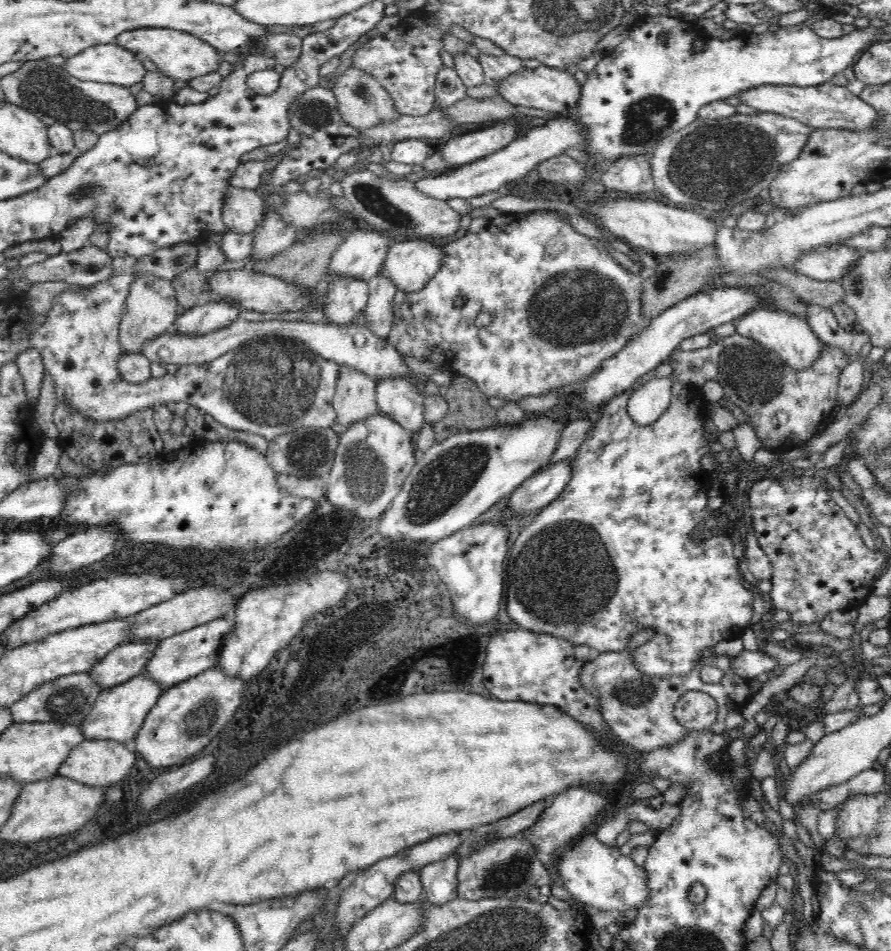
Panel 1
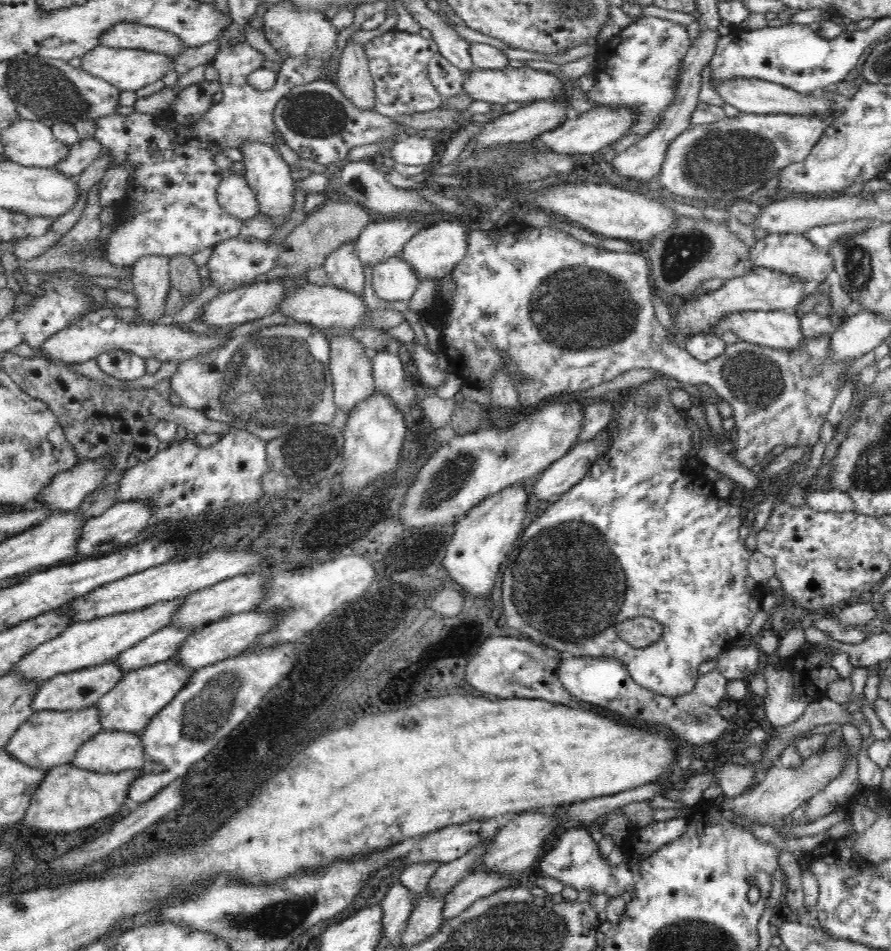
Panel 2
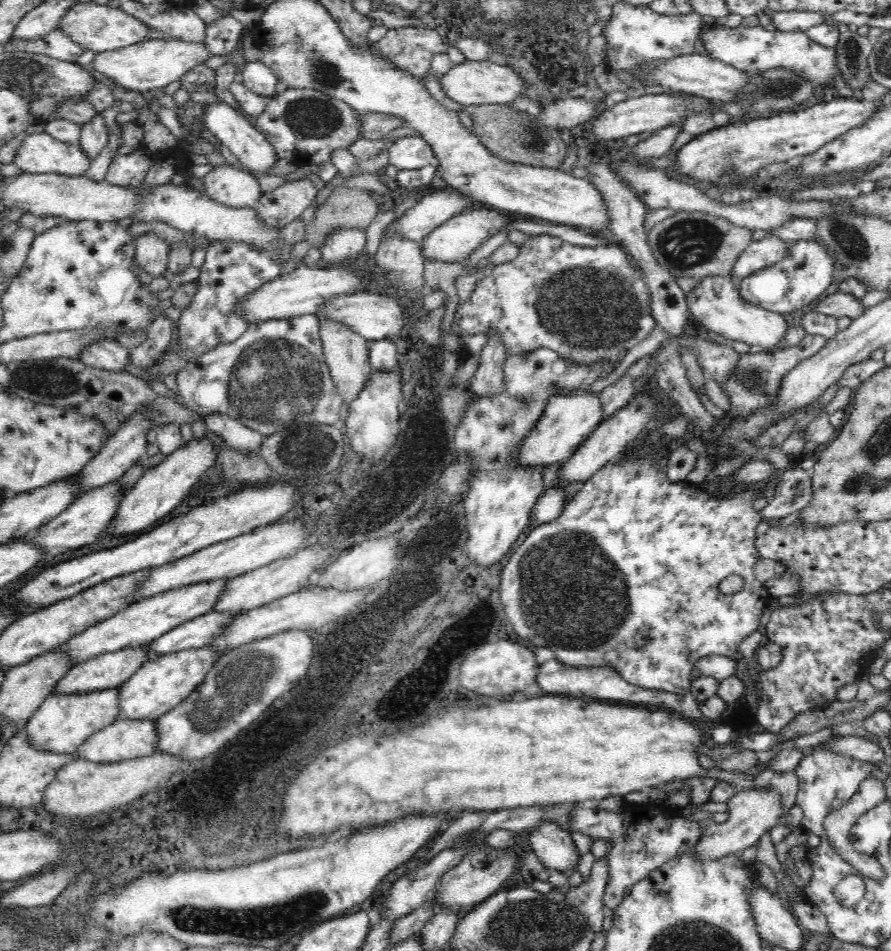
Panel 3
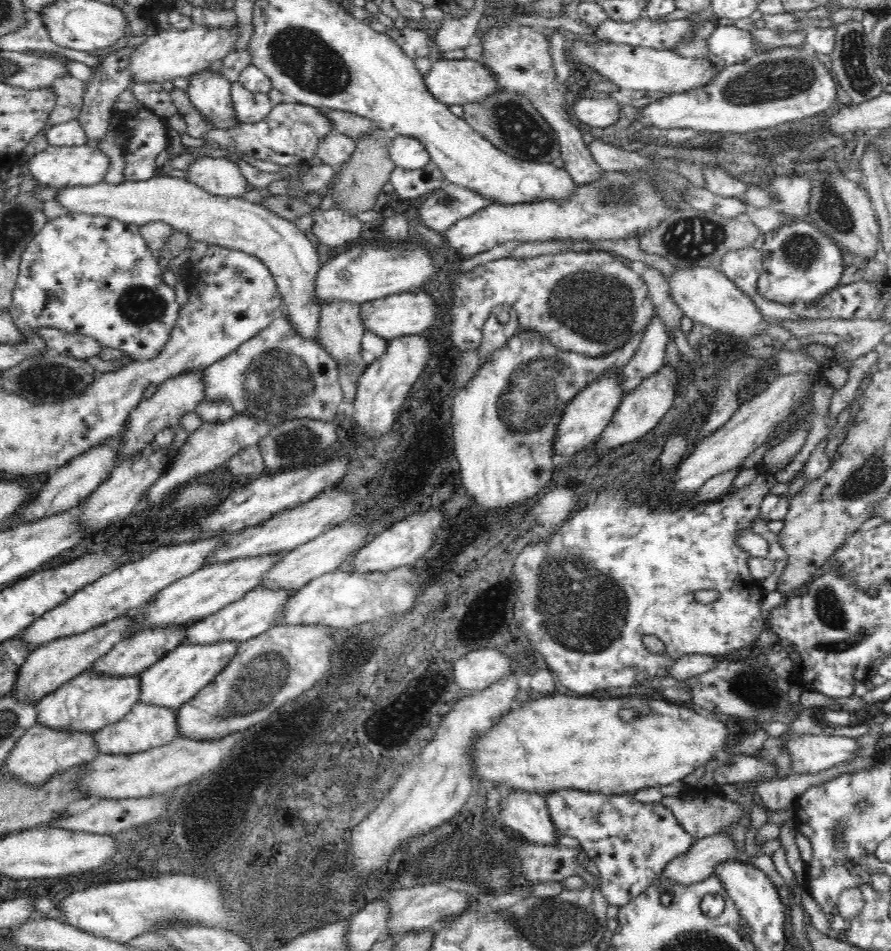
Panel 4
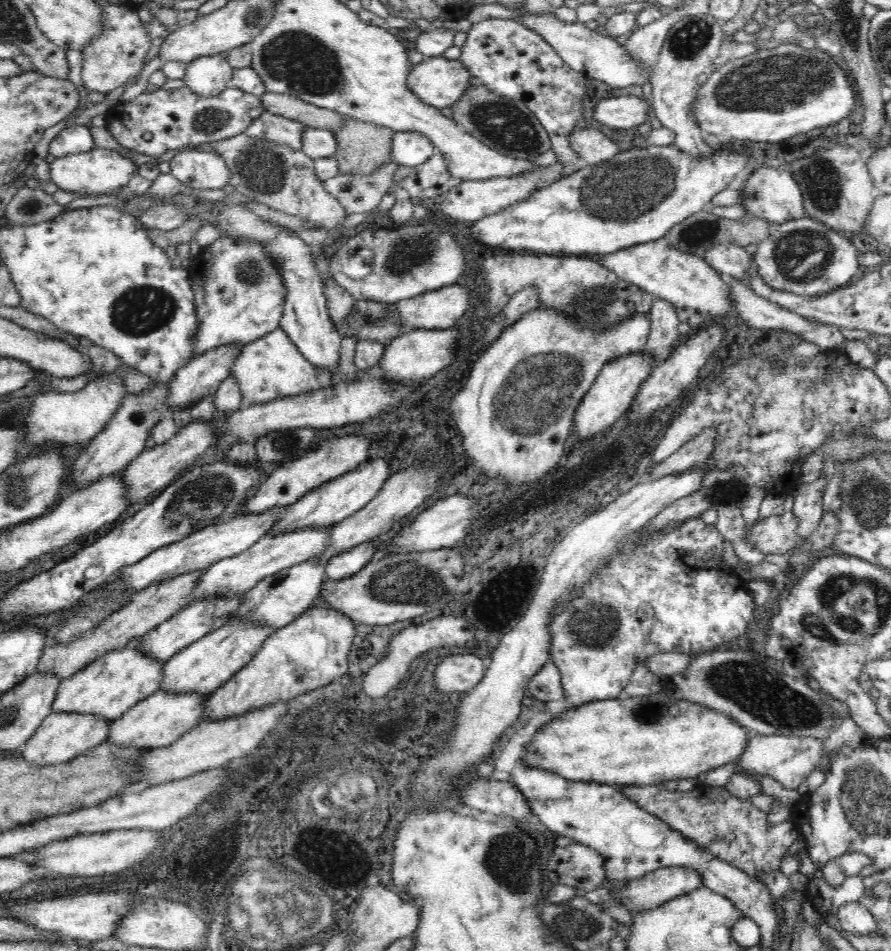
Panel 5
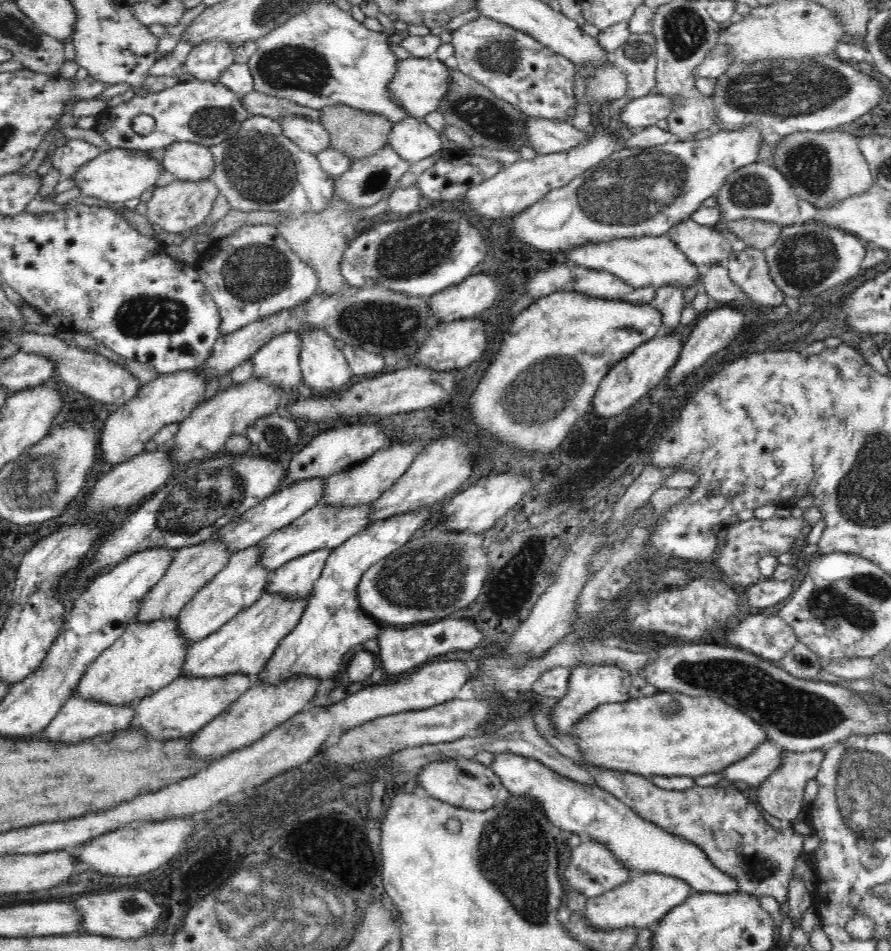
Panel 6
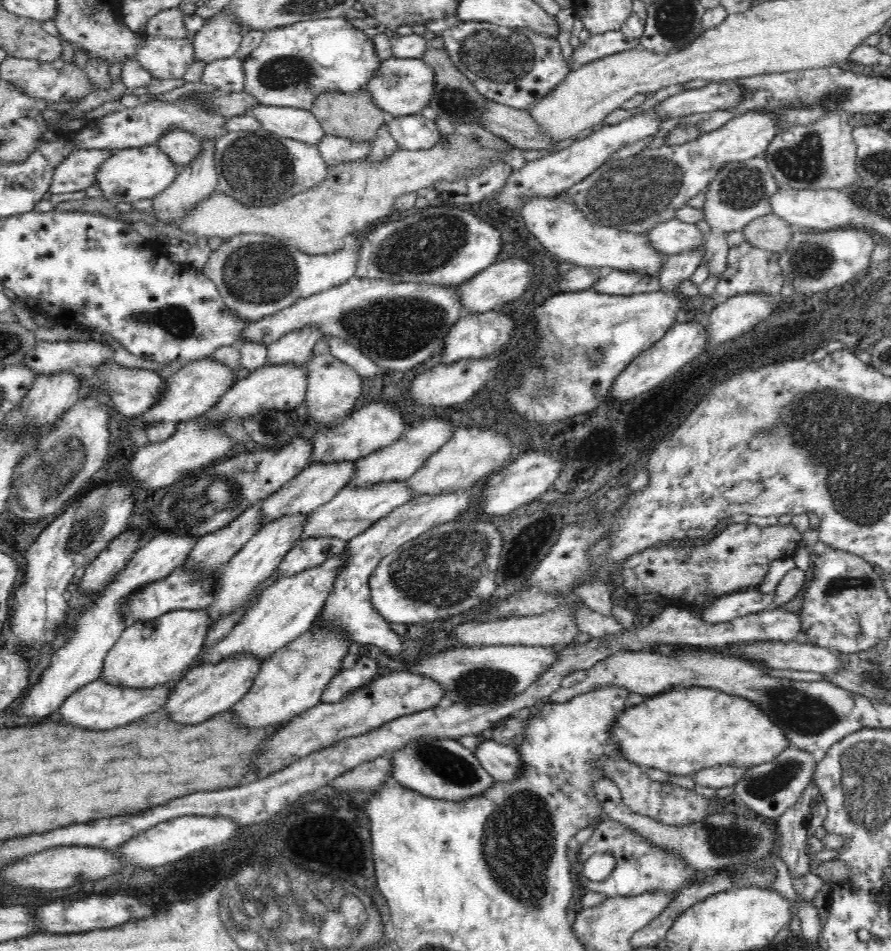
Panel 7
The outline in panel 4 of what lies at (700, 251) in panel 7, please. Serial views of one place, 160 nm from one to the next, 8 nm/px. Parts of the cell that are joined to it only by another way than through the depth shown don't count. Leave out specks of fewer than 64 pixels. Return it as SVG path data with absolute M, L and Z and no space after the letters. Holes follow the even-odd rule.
M655 312L644 328L644 336L637 351L622 370L620 385L624 389L624 395L638 388L645 378L658 372L665 365L666 344L668 344L666 325Z

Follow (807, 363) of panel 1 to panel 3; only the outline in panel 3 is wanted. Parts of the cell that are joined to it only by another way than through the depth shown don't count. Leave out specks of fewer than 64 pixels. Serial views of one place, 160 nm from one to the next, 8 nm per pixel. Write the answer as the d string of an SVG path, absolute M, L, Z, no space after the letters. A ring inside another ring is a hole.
M707 276L689 293L685 294L687 308L692 316L708 330L721 334L728 343L739 340L753 349L772 349L782 343L789 329L782 315L770 312L742 298L737 281L730 276Z

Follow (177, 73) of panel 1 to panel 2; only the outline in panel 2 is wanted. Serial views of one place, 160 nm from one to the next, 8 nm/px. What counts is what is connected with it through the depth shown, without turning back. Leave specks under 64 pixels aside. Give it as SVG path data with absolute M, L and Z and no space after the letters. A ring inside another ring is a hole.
M132 23L114 24L114 28L108 28L100 36L99 46L156 52L172 58L172 62L186 47L180 37L170 32Z

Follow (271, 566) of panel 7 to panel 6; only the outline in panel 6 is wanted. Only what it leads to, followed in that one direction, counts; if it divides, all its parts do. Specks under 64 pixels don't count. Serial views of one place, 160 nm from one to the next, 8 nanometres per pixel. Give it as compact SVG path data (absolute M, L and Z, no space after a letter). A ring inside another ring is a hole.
M260 543L232 554L228 564L208 581L176 617L178 631L182 633L188 646L204 640L243 609L258 601L266 589L268 574L268 569L260 563Z

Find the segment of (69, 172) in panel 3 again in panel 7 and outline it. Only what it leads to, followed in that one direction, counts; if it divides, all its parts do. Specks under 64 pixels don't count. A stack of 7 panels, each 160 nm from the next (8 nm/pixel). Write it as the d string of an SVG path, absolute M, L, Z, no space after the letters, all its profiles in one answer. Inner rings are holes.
M151 144L140 148L116 150L114 156L102 162L96 174L96 183L101 188L104 198L109 201L133 203L142 198L154 199L176 180L179 171L176 163L158 144Z

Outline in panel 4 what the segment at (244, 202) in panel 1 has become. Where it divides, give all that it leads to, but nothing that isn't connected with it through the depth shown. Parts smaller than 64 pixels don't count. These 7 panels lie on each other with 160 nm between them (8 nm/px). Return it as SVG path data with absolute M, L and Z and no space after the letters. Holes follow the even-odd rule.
M224 157L197 158L186 169L185 179L216 196L240 197L249 185L240 167Z

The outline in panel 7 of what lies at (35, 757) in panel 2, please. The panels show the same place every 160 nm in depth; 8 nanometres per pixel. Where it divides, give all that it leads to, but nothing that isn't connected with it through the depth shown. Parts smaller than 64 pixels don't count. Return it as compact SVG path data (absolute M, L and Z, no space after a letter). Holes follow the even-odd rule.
M204 609L174 610L154 620L130 624L108 651L100 677L118 687L136 689L180 680L204 647L210 627L210 615Z

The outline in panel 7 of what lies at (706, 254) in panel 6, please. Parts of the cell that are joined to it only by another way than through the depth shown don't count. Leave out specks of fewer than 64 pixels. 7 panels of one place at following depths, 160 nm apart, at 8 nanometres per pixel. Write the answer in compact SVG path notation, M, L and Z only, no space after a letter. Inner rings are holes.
M676 218L654 225L645 235L652 249L664 256L704 248L707 238L694 223L682 222Z

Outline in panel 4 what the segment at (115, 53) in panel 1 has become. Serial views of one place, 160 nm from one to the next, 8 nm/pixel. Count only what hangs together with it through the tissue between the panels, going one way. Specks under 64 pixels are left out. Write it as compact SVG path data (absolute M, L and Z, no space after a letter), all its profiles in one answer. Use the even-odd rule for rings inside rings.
M192 24L187 30L162 31L138 46L130 56L130 78L132 83L159 82L165 80L173 82L176 77L189 78L210 66L215 60L223 60L236 45L239 36L239 28L223 30L214 28L209 30L206 26Z

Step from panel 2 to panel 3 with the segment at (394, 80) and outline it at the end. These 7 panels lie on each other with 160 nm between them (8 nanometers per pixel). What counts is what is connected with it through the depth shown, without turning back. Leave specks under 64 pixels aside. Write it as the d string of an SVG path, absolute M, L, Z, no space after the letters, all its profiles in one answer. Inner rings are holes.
M390 28L382 40L370 44L375 54L386 57L390 63L412 73L420 83L424 82L424 77L431 69L431 62L434 56L447 53L447 46L443 43L442 32L439 29L430 28Z

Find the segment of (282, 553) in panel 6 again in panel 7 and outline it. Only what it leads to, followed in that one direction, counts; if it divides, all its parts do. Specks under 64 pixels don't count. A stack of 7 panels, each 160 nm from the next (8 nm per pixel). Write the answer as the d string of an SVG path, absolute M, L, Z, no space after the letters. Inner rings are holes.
M408 481L374 484L368 488L347 485L330 502L326 502L310 514L298 541L315 536L334 537L343 541L352 540L354 536L366 532L367 528L378 523L378 520L389 516L394 508L399 508L412 499L412 489L409 488Z

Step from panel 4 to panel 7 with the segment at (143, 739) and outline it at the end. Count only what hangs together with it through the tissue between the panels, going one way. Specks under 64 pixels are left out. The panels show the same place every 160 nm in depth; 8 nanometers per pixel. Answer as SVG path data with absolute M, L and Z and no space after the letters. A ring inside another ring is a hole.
M236 653L220 662L194 666L186 676L176 681L166 704L161 710L172 716L172 720L180 724L200 724L206 718L212 718L218 712L232 709L242 697L250 690L254 678L260 672L260 660L254 655Z

